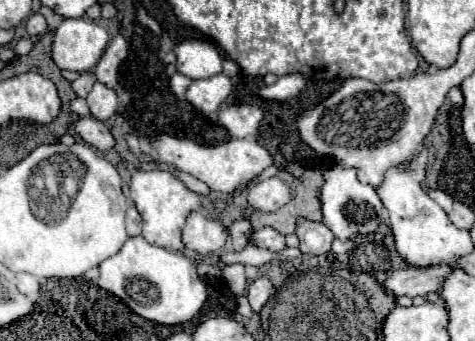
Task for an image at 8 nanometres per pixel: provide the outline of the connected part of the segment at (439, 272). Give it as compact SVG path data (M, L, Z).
M435 266L435 268L405 268L393 272L385 282L383 290L387 294L393 294L395 298L399 296L427 296L431 292L437 292L441 288L441 282L445 274L449 272L447 266Z

